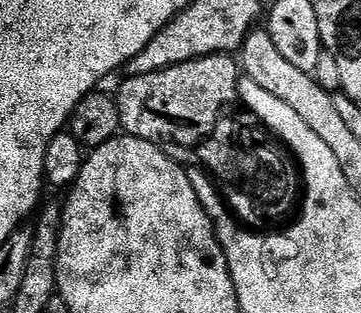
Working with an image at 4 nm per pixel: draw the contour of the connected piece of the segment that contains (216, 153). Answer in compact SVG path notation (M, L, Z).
M239 86L233 89L230 97L222 102L219 110L217 125L203 139L199 139L197 145L192 146L187 163L189 169L200 170L206 184L213 189L213 194L222 205L222 213L229 217L230 224L239 231L251 231L251 229L267 229L267 239L271 238L271 231L279 233L289 223L295 221L295 205L289 201L293 195L293 157L297 155L291 147L289 140L278 129L274 129L269 121L261 117L252 105L249 105L241 94Z

